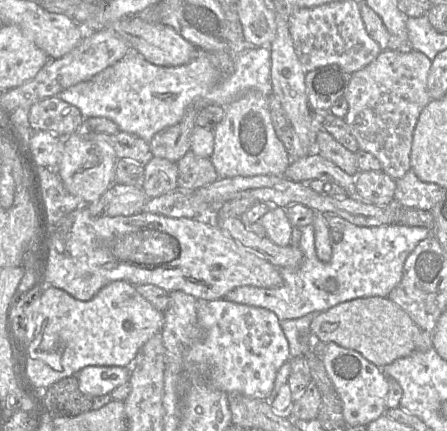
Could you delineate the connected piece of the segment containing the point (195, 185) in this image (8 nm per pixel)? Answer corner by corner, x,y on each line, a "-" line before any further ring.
189,150
178,162
178,188
197,190
219,177
209,158
197,156

